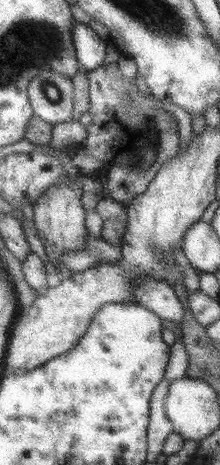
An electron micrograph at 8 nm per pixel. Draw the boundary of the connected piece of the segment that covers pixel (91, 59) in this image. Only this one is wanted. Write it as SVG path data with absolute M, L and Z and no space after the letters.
M74 22L72 33L81 69L91 71L104 64L110 43L103 41L95 30L82 22Z

